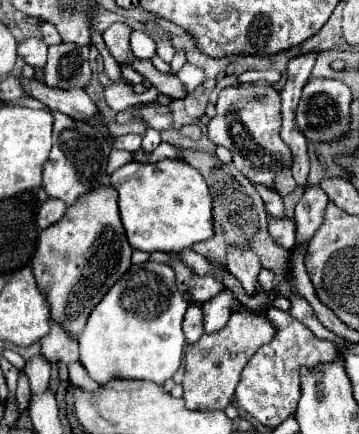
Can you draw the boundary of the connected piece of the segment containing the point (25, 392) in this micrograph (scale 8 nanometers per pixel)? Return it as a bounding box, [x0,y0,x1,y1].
[16,372,32,412]

